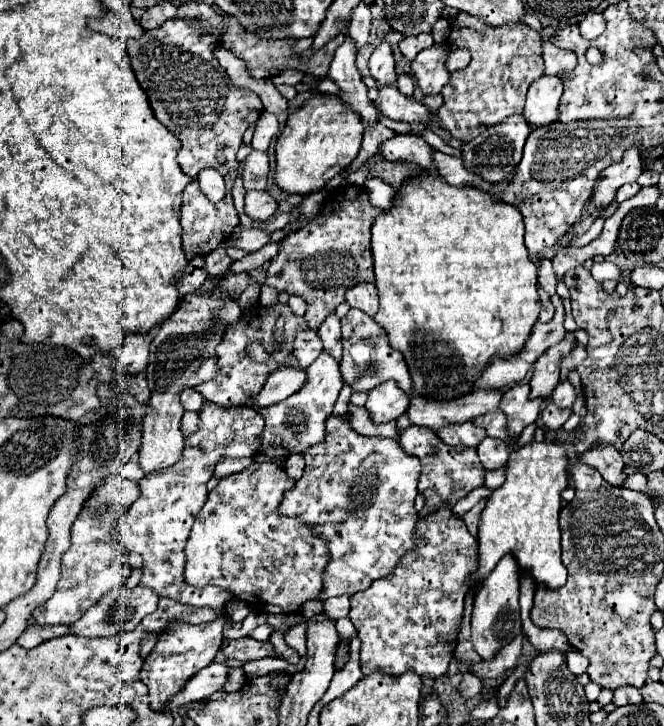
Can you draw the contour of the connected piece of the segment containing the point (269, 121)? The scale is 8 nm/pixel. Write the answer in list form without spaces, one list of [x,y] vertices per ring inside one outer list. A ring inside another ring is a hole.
[[[263,112],[261,118],[255,124],[255,134],[253,134],[253,144],[251,146],[255,150],[267,150],[271,140],[277,136],[277,132],[279,132],[277,116],[269,114],[269,112]]]

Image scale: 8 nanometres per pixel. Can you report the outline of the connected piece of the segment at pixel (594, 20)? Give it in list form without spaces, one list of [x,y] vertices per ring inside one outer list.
[[[590,13],[579,23],[581,35],[590,40],[598,37],[605,30],[606,21],[601,13]]]

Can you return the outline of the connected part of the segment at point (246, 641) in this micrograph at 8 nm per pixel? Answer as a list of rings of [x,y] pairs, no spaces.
[[[249,636],[239,638],[239,640],[223,640],[221,650],[227,658],[235,658],[235,660],[241,660],[241,662],[259,660],[259,658],[267,658],[267,656],[271,656],[271,658],[279,656],[269,640],[267,642],[257,642]]]

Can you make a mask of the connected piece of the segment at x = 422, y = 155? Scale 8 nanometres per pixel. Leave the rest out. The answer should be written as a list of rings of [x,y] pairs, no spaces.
[[[393,136],[385,144],[379,146],[379,154],[391,162],[401,160],[401,162],[415,162],[421,168],[429,168],[433,164],[431,158],[431,148],[421,136]]]

